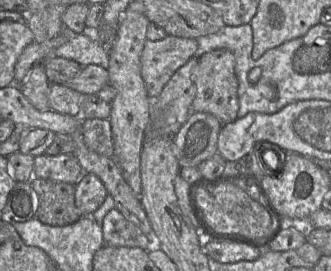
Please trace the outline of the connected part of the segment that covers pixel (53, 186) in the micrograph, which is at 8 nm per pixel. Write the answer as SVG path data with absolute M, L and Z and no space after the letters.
M33 177L29 182L38 196L35 218L50 226L66 226L83 215L75 205L75 184Z

